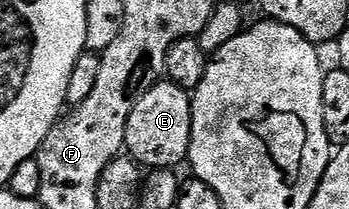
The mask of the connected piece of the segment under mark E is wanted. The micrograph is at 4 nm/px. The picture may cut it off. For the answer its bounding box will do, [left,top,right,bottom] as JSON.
[125,81,192,169]

